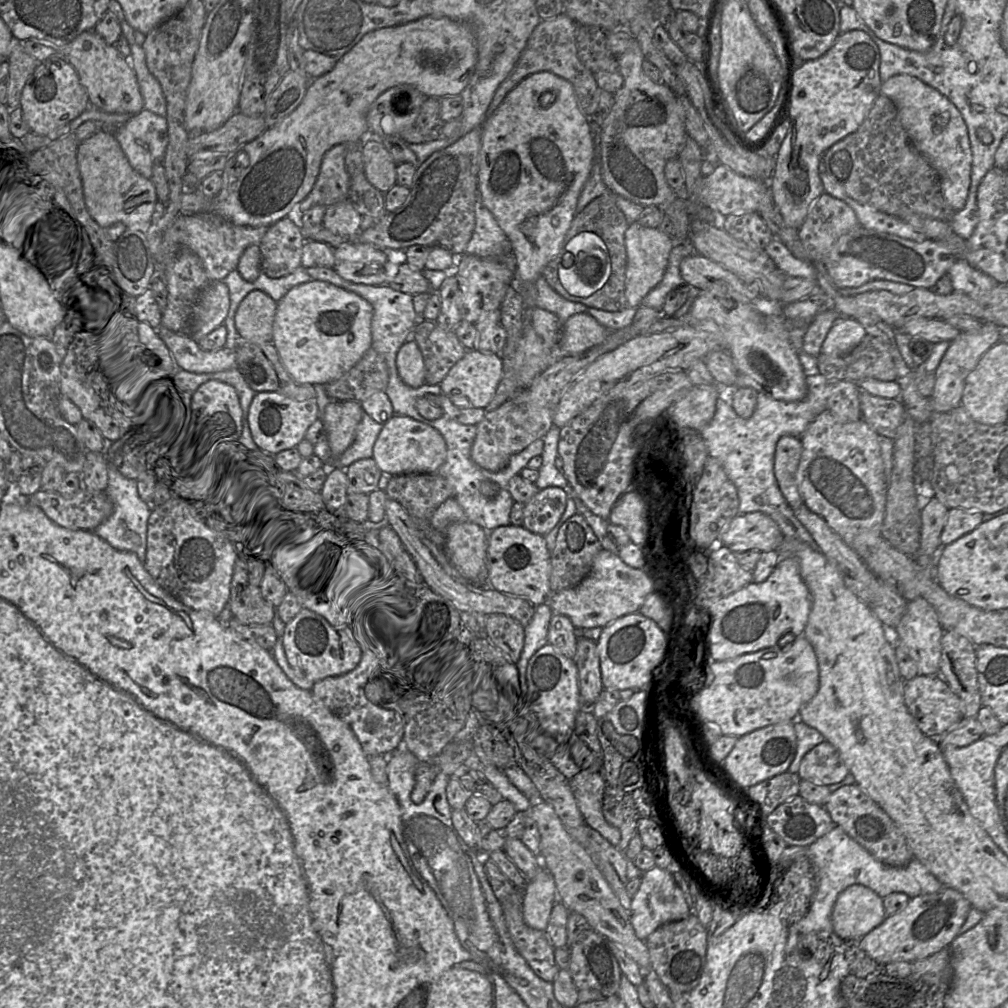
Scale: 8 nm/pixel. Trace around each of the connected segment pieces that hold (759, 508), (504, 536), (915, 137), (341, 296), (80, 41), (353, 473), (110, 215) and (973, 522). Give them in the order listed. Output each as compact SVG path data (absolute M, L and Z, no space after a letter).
M821 374L806 377L808 391L799 401L777 400L768 394L758 393L757 405L750 418L740 417L726 399L718 399L713 419L698 433L708 448L709 456L722 465L728 478L737 489L739 514L762 512L777 524L784 537L814 544L809 532L794 515L782 495L774 474L774 455L780 437L800 437L808 425L827 410L830 395L829 380Z
M521 526L498 527L488 533L486 568L489 586L502 594L522 598L533 606L544 604L552 594L551 555L544 537Z
M908 74L884 81L880 94L894 102L911 144L938 173L945 202L952 210L960 210L968 197L972 153L967 126L957 107L938 90Z
M321 280L291 288L280 301L272 325L271 343L297 384L321 384L338 379L371 347L373 308L359 295Z
M93 30L83 32L68 45L58 48L58 51L76 70L81 83L87 89L91 107L106 113L131 115L144 109L143 97L129 59L121 56L113 45L107 44Z
M372 458L360 459L343 470L347 478L346 495L368 495L378 489L383 475Z
M99 130L77 147L86 212L90 220L107 228L120 225L124 229L146 231L157 203L156 189L150 179L138 174L129 164L112 133Z
M951 508L941 533L942 545L948 545L983 522L983 513L977 510Z

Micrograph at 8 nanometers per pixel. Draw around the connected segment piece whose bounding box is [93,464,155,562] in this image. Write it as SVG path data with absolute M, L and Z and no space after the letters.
M108 464L108 487L105 491L113 504L111 515L93 532L119 551L132 552L142 562L147 547L147 528L150 514L155 509L153 501L142 500L138 493L138 482L122 475L112 464Z

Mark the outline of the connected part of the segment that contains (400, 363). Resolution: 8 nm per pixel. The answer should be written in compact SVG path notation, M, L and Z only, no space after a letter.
M413 339L406 340L398 349L395 359L402 381L413 388L425 383L425 368L421 352Z

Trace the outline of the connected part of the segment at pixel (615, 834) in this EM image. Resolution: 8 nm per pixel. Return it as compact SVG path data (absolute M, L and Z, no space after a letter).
M577 767L568 777L568 786L573 793L579 811L586 824L597 831L611 845L620 841L620 832L611 826L602 813L604 781L596 769Z

